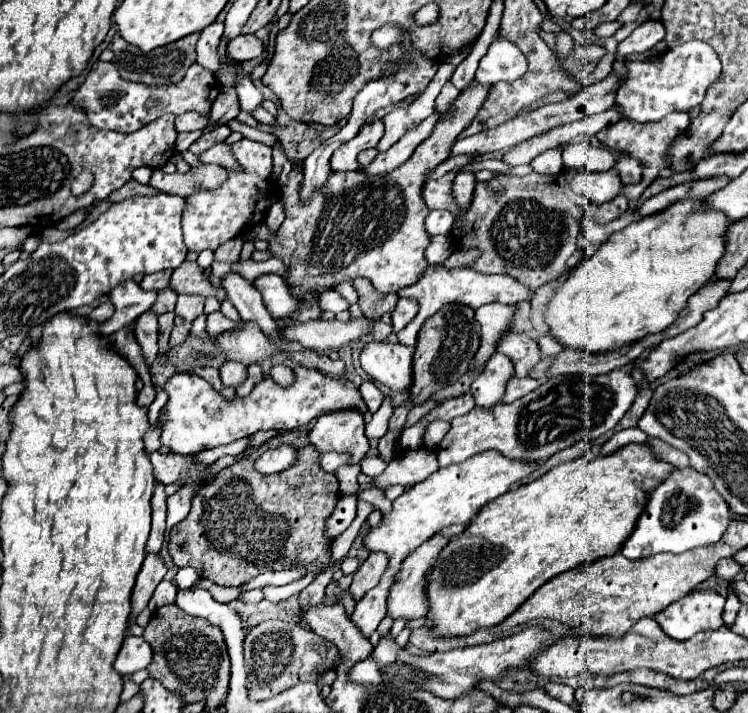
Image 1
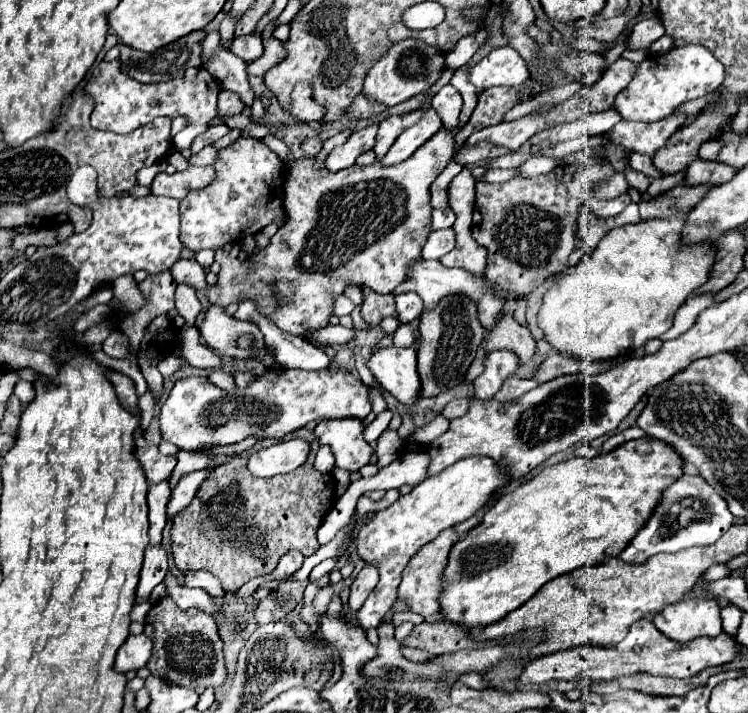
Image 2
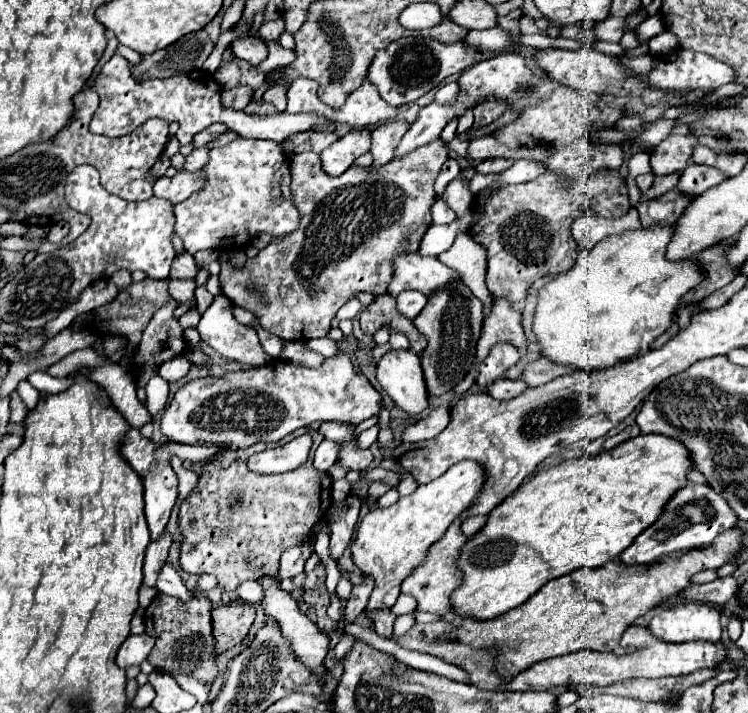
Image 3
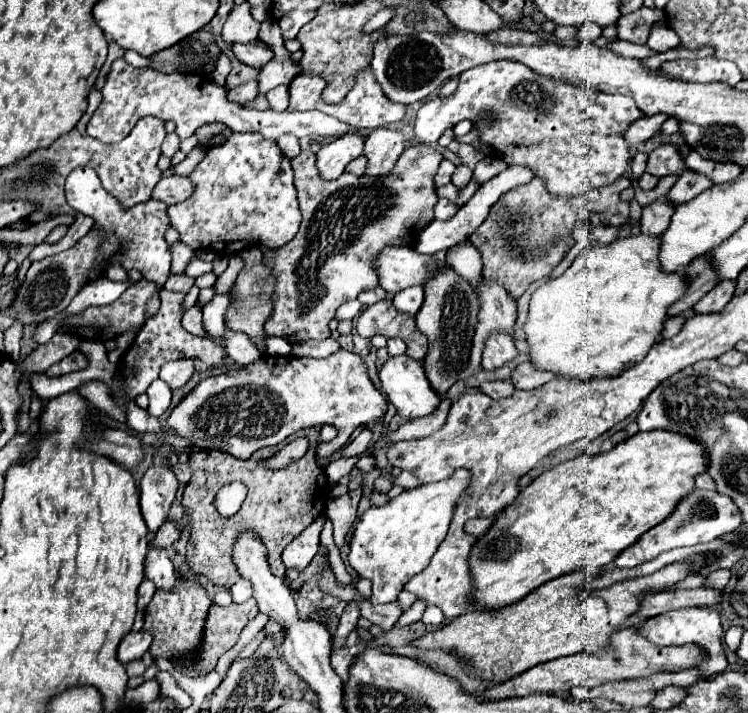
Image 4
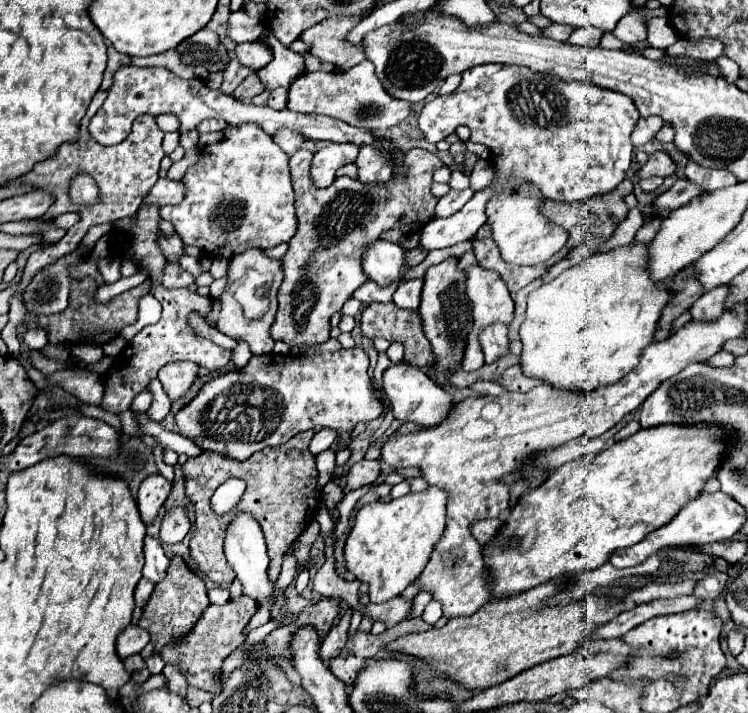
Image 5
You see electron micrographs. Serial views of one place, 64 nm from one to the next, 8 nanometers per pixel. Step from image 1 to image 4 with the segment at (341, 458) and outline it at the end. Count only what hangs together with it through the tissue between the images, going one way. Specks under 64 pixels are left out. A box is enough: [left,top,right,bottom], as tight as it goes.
[168,348,386,460]

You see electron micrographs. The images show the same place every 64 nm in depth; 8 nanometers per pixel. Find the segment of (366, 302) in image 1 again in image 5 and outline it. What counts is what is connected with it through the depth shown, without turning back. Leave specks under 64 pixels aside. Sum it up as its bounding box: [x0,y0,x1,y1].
[362,302,436,368]

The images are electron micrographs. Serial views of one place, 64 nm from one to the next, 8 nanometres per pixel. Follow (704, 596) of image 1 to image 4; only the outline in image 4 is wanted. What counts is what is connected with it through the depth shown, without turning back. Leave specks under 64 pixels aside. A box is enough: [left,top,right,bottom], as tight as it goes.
[638,608,728,680]

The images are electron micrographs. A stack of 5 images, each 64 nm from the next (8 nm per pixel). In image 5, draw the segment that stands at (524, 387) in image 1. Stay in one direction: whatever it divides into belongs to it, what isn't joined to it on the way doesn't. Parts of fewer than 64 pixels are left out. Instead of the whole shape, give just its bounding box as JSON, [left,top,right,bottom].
[470,380,504,396]

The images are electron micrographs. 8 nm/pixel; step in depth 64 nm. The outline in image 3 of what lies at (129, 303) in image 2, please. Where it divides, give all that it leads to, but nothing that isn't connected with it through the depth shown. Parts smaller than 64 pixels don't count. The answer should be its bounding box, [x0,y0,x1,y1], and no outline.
[110,270,132,290]

